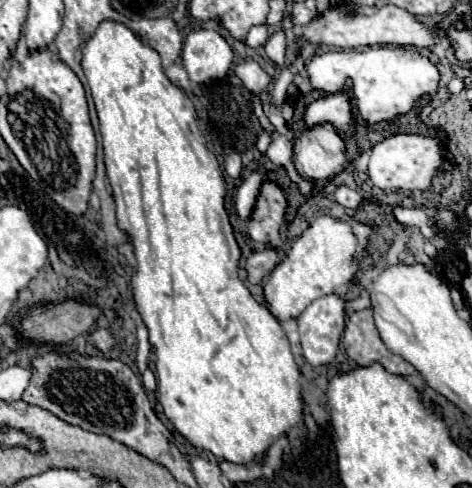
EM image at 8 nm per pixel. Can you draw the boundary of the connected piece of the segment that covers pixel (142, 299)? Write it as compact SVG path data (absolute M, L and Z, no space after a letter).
M105 20L99 24L95 34L85 40L81 48L81 66L85 72L85 78L91 88L91 96L97 108L99 116L99 130L103 138L103 154L105 154L105 172L109 178L109 184L113 188L113 198L117 206L117 226L133 240L133 252L137 260L137 270L135 276L131 278L133 286L133 298L137 312L141 314L141 320L145 322L149 330L149 342L155 348L157 360L157 386L159 386L159 402L163 404L165 416L171 420L175 430L183 434L193 446L203 448L211 452L217 458L241 464L241 460L253 460L257 452L265 452L265 444L273 440L273 436L281 436L285 428L297 424L297 416L301 416L301 386L299 386L299 368L295 364L295 358L289 348L289 340L285 332L281 330L279 320L269 312L267 306L261 306L247 286L241 282L237 270L239 270L239 260L241 260L241 248L235 240L229 216L225 212L225 180L221 166L217 158L207 150L205 138L199 132L199 122L197 122L197 112L189 96L175 86L163 72L161 68L161 56L157 50L151 46L143 44L137 34L133 34L125 24Z

